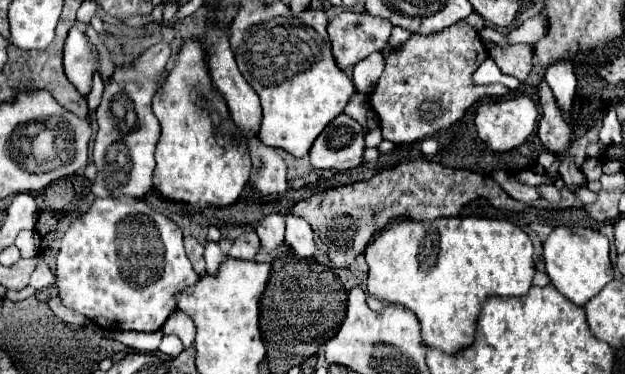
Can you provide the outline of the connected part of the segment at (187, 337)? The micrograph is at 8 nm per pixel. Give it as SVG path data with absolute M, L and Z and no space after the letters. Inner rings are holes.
M175 310L175 312L167 318L167 322L163 324L163 332L165 332L165 334L175 334L175 336L179 336L185 348L191 348L191 346L195 344L195 324L193 324L193 320L191 320L185 312L181 312L181 310Z

